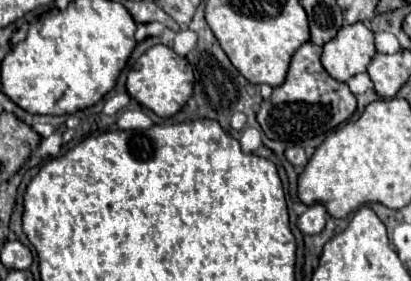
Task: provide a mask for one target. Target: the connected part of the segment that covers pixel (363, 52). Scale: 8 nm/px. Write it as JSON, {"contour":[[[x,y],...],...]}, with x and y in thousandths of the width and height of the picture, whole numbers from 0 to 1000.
{"contour":[[[888,82],[830,96],[820,125],[786,160],[781,224],[800,267],[830,295],[883,260],[912,196],[908,110]]]}

